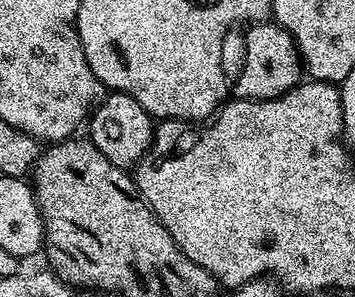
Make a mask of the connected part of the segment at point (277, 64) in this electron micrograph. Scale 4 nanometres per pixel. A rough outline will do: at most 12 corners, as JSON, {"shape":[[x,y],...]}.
{"shape":[[276,23],[245,33],[238,98],[282,97],[302,80],[293,36]]}

